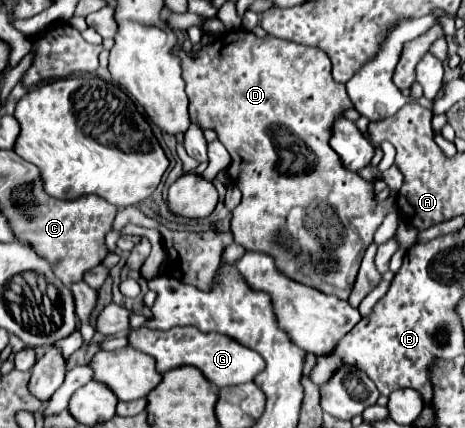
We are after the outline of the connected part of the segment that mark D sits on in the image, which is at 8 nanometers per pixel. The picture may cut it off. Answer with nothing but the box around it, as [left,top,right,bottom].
[173,30,395,300]

